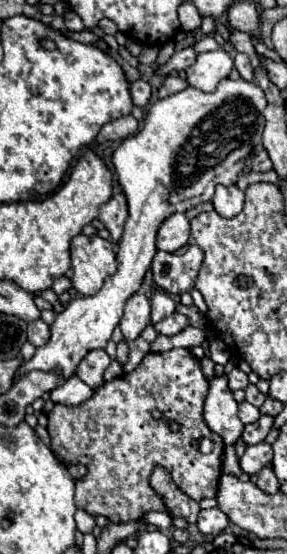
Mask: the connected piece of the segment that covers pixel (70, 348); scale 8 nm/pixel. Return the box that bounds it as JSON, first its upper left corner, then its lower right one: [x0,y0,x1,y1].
[18,78,266,378]

